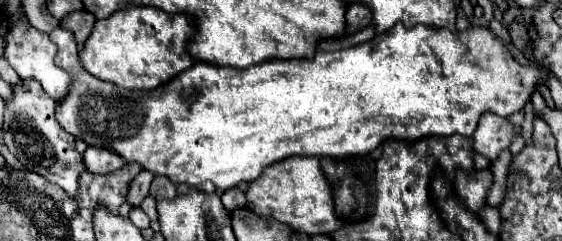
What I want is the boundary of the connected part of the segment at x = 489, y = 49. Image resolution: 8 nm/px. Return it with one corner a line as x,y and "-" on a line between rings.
396,23
388,33
382,33
370,42
360,43
348,49
340,49
340,51
318,51
312,59
270,59
266,63
248,67
248,69
236,69
236,67
220,67
220,65
208,65
208,63
194,63
190,69
186,69
184,73
176,75
176,79
172,79
170,83
166,83
162,87
164,93
156,93
158,91
128,91
128,89
120,89
114,83
96,79
94,75
90,75
80,59
78,59
78,45
76,39
72,37
72,31
68,29
60,29
56,27
50,33
52,43
58,45
58,55
56,55
56,65
60,65
62,69
68,69
68,73
72,73
72,81
76,81
76,85
72,85
72,97
68,97
68,101
60,101
58,103
58,111
56,111
56,119
60,121
60,125
72,133
74,137
84,139
88,145
98,145
98,147
110,147
116,153
120,153
126,163
132,161
140,161
140,165
144,165
144,169
152,171
154,175
168,175
174,183
188,183
188,185
202,185
206,181
212,181
216,187
220,189
230,189
238,183
244,181
254,181
262,175
262,171
278,161
284,161
288,157
294,155
318,155
318,157
352,157
352,155
368,155
372,153
384,139
410,139
416,141
420,137
430,137
430,135
438,135
438,137
450,137
450,135
464,135
470,137
476,131
478,119
482,113
486,111
494,111
502,117
508,117
516,111
520,111
524,107
524,103
528,101
528,97
534,93
536,85
542,81
546,83
546,77
542,71
534,69
534,67
524,67
518,65
518,61
510,55
510,51
506,49
506,45
502,41
496,39
496,35
484,27
470,27
468,31
458,31
452,33
448,29
428,29
424,25
418,27
404,27
402,23

